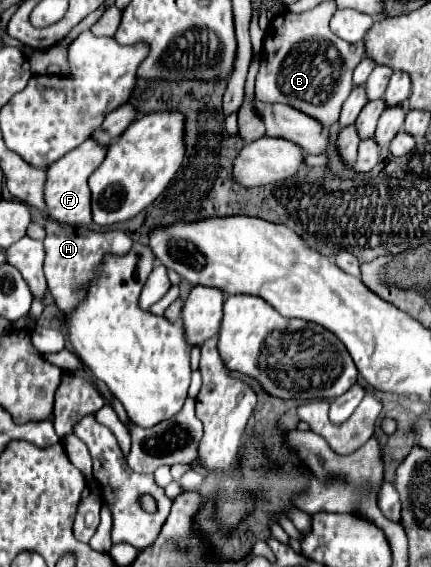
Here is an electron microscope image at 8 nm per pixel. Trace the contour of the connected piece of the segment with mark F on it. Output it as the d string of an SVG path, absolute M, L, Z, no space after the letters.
M87 139L83 145L69 151L63 159L55 161L47 169L47 187L45 187L45 203L49 215L67 225L91 225L91 189L89 189L89 175L103 163L107 155L107 145L97 143L95 139Z

